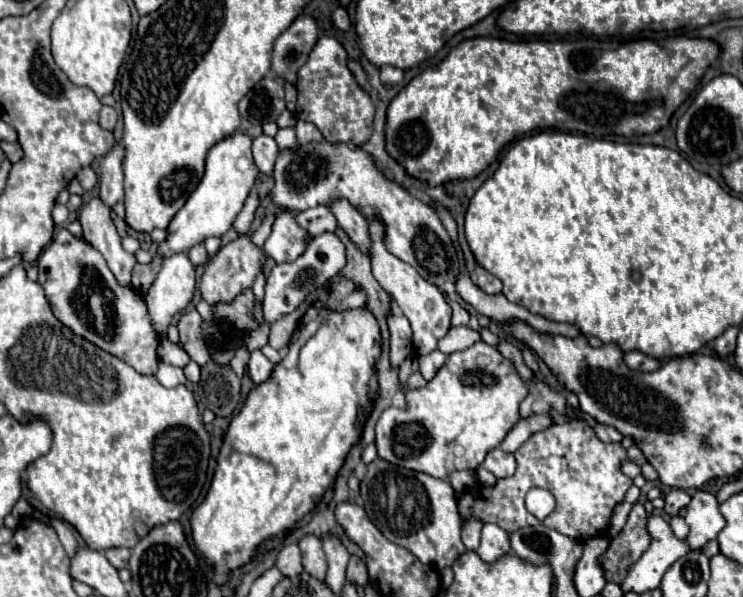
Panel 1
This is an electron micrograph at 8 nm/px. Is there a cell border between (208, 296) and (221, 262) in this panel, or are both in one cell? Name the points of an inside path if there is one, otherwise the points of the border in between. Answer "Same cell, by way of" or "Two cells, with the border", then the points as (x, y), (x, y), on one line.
Same cell, by way of (211, 295)

